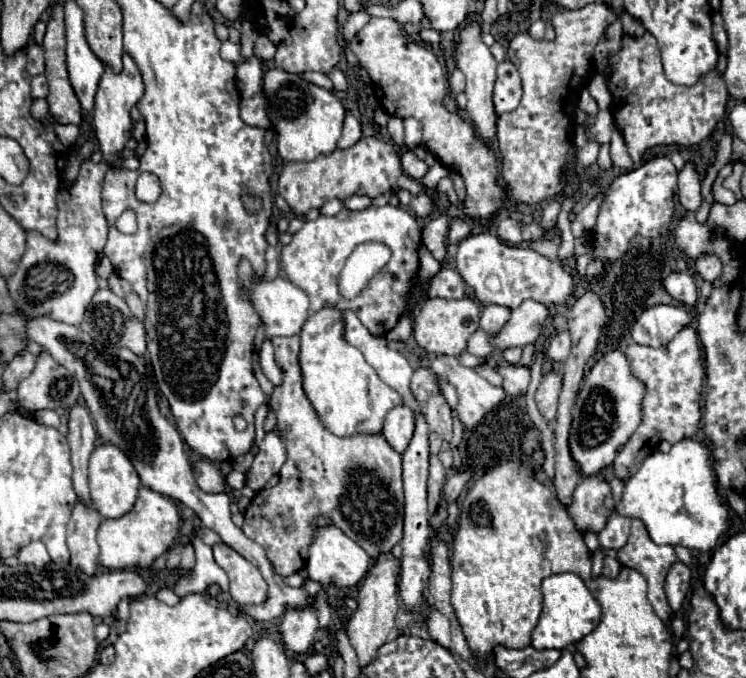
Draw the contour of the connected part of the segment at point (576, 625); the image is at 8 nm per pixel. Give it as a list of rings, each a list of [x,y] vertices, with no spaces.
[[[565,572],[565,574],[555,574],[545,578],[541,584],[541,592],[543,592],[543,612],[533,630],[533,642],[531,642],[533,648],[563,650],[571,644],[577,644],[599,624],[599,618],[601,618],[599,602],[595,600],[595,596],[589,592],[585,582],[577,574]]]

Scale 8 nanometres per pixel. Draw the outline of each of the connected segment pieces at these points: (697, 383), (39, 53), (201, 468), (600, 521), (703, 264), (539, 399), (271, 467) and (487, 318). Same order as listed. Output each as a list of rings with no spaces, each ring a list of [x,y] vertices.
[[[685,326],[667,346],[661,348],[631,344],[627,346],[627,356],[631,358],[633,372],[645,382],[647,394],[643,398],[643,422],[613,462],[619,478],[635,474],[661,440],[677,444],[679,440],[693,438],[701,420],[701,346],[693,326]]]
[[[31,44],[27,50],[27,72],[31,76],[39,76],[45,72],[45,58],[43,58],[43,48],[37,44]]]
[[[199,460],[195,462],[193,470],[195,480],[203,492],[225,492],[225,478],[215,464],[211,464],[209,460]]]
[[[587,476],[575,488],[573,502],[567,510],[577,524],[577,530],[601,532],[613,508],[615,508],[615,500],[609,482],[601,476]]]
[[[715,254],[699,256],[697,262],[695,262],[695,270],[699,272],[699,276],[703,280],[709,280],[709,282],[713,282],[713,280],[717,280],[721,276],[721,266],[723,264],[721,264],[719,256],[715,256]]]
[[[549,372],[541,386],[535,392],[535,402],[537,408],[541,412],[541,416],[551,422],[557,416],[557,400],[559,400],[559,392],[561,392],[561,376],[555,372]]]
[[[267,432],[263,442],[259,444],[259,450],[255,454],[255,460],[247,472],[247,486],[257,494],[265,488],[271,476],[279,474],[281,466],[285,464],[287,452],[283,440],[275,432]]]
[[[489,304],[483,308],[483,314],[481,314],[481,328],[487,330],[489,334],[495,334],[503,328],[503,324],[509,320],[509,314],[511,310],[509,308],[503,308],[503,306],[497,306],[497,304]]]

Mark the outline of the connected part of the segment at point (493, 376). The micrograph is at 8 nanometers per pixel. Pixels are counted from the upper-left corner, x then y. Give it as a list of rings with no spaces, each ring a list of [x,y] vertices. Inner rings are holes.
[[[483,362],[483,364],[479,364],[477,368],[475,368],[485,380],[489,380],[493,386],[501,386],[503,382],[503,378],[499,376],[499,372],[495,370],[495,364],[489,364],[489,362]]]

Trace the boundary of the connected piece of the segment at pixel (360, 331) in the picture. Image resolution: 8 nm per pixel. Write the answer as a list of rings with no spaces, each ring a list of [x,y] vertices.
[[[347,310],[345,312],[345,340],[363,352],[365,360],[375,368],[379,378],[391,388],[395,388],[403,396],[403,402],[413,412],[419,412],[419,402],[415,400],[409,388],[413,368],[409,368],[409,360],[401,352],[389,348],[389,342],[385,336],[373,336],[361,324],[361,320],[351,310]]]

